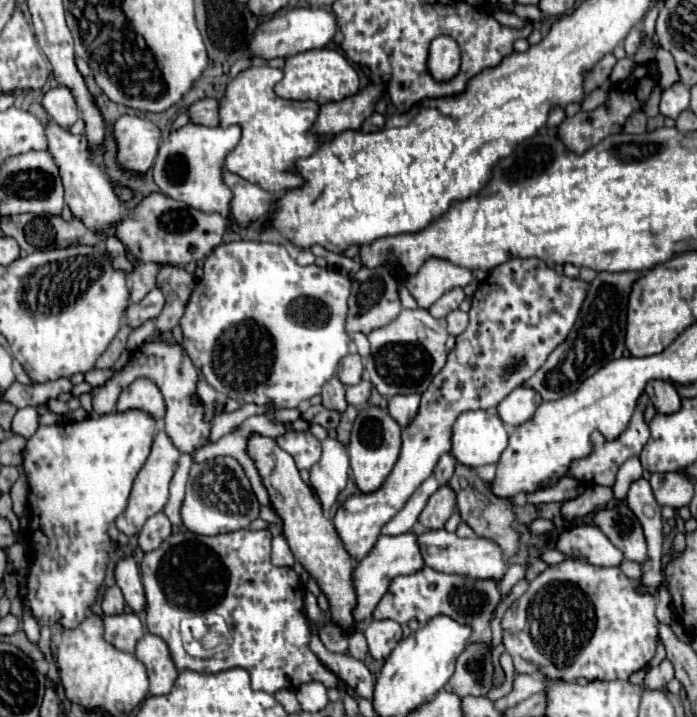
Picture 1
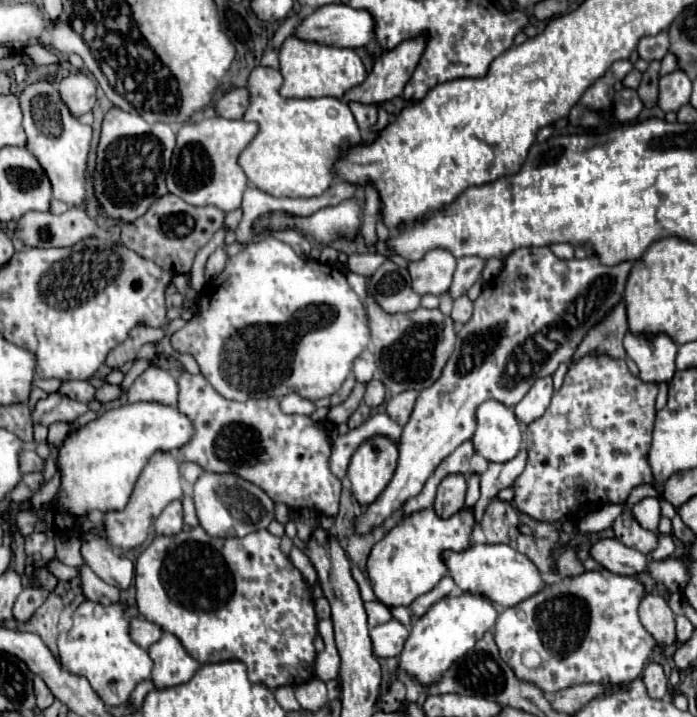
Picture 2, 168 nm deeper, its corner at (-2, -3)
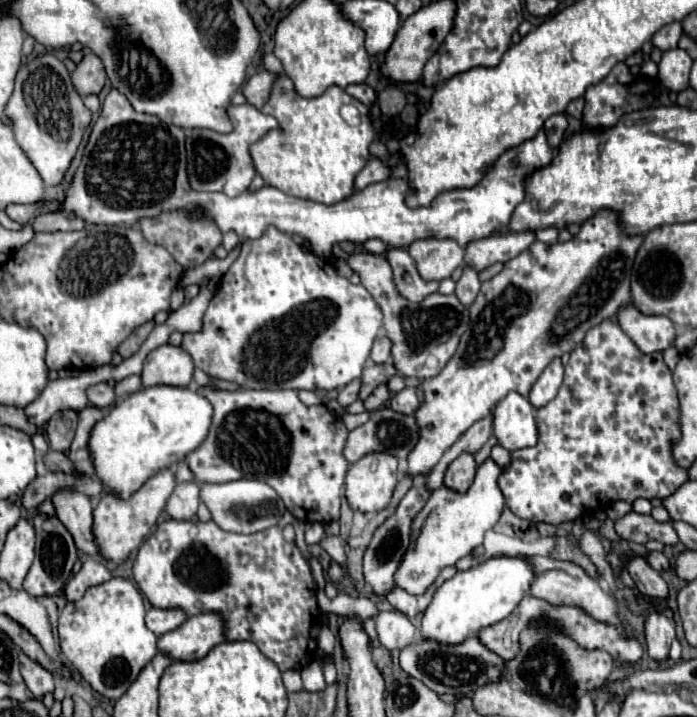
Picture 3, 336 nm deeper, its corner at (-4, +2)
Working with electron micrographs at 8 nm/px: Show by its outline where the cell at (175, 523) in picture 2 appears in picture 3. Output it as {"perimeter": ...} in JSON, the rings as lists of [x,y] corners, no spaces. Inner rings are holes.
{"perimeter":[[[195,482],[177,484],[165,506],[167,514],[173,520],[191,520],[199,506],[199,490],[201,488]]]}

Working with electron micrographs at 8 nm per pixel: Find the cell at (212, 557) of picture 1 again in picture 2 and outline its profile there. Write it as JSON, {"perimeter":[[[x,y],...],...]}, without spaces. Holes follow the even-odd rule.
{"perimeter":[[[201,527],[171,537],[155,537],[137,559],[135,589],[139,613],[163,631],[173,633],[201,665],[241,661],[249,671],[249,679],[269,689],[283,685],[297,687],[313,677],[313,639],[317,635],[313,595],[299,569],[281,553],[279,537],[267,529],[253,531],[243,539],[209,537]]]}

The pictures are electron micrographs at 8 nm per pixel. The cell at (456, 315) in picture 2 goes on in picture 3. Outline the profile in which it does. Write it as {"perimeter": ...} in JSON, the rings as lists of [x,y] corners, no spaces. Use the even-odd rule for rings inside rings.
{"perimeter":[[[463,266],[463,276],[461,280],[457,282],[457,290],[455,290],[455,296],[465,302],[465,306],[471,306],[477,292],[481,288],[481,282],[479,282],[479,272],[473,270],[471,266]]]}

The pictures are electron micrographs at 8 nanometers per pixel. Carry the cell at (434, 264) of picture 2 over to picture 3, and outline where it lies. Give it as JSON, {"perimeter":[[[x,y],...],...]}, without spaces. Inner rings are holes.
{"perimeter":[[[423,238],[415,240],[409,246],[409,254],[417,262],[417,270],[421,278],[443,280],[449,278],[451,272],[463,264],[465,250],[451,238]]]}

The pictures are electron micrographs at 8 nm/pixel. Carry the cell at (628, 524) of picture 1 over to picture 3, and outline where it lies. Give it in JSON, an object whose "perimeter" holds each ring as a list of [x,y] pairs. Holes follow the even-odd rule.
{"perimeter":[[[629,512],[615,522],[615,530],[623,540],[645,544],[649,540],[659,540],[663,544],[677,544],[677,532],[671,522],[655,522],[651,516]]]}

